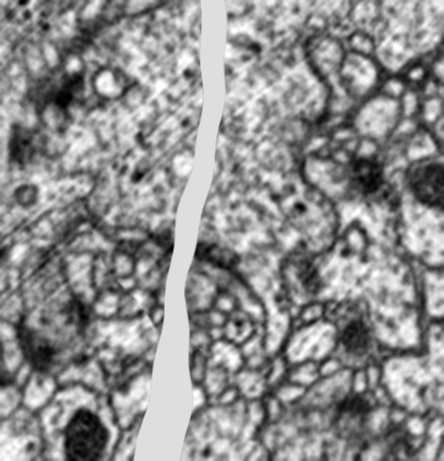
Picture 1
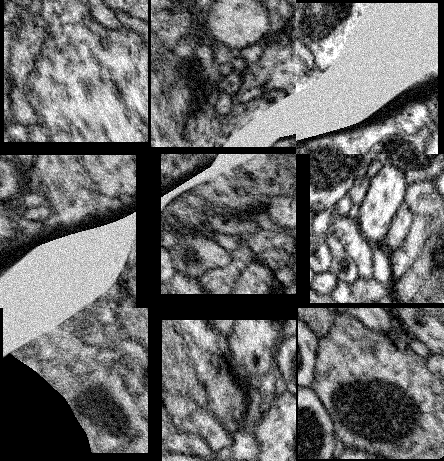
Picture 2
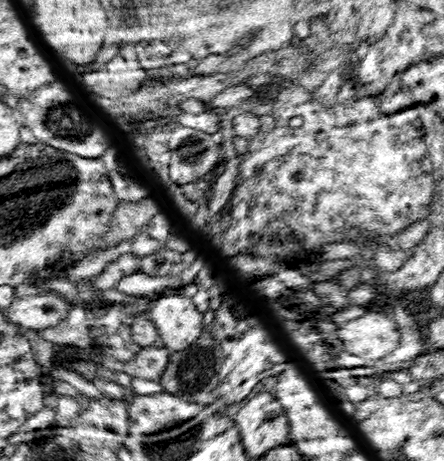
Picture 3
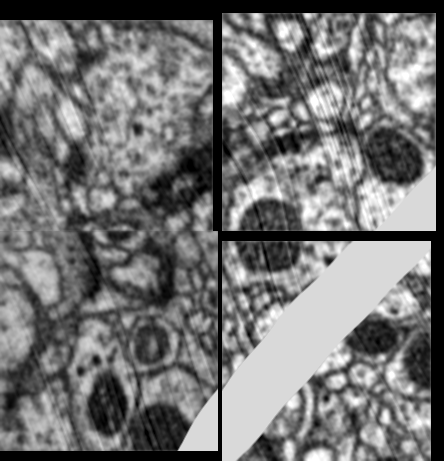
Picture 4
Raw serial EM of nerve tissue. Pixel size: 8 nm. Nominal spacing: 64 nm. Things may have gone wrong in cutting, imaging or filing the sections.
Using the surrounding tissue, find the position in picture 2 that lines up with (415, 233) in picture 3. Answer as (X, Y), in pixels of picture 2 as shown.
(115, 28)

